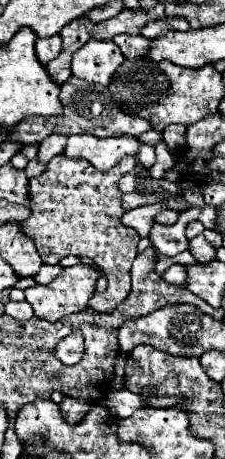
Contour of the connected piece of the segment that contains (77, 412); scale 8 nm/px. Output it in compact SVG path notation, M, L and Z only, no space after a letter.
M65 397L59 407L63 409L65 419L75 423L75 421L83 419L83 413L87 413L87 409L91 409L91 403L85 403L85 401L79 401L79 399L73 399L73 397Z

